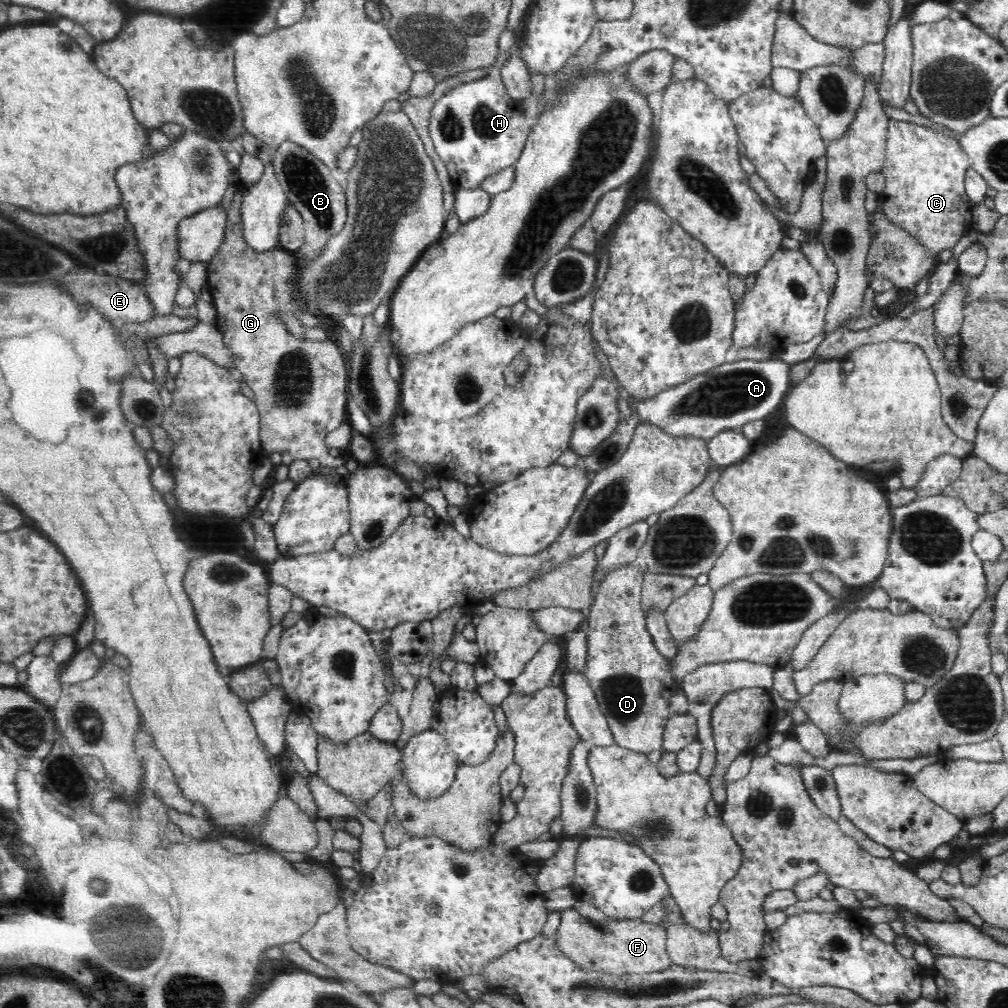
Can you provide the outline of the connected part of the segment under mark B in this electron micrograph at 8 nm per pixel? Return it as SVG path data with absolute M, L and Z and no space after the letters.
M282 142L272 154L274 172L276 173L283 193L287 196L290 205L302 215L305 231L305 242L310 244L316 255L321 253L322 247L328 242L328 239L338 231L342 231L347 222L347 200L345 189L332 177L331 169L322 161L319 161L314 155L307 152L306 149L295 145L293 142Z

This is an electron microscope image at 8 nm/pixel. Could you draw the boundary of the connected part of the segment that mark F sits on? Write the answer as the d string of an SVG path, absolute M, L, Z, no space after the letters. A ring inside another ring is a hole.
M570 908L561 911L557 946L569 955L585 971L601 971L607 974L648 974L663 972L674 964L665 949L665 926L644 923L642 918L630 921L594 922Z

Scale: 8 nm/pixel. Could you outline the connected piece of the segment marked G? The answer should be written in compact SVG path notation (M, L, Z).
M240 187L234 193L227 210L225 237L218 252L207 264L206 287L217 312L216 328L221 334L223 344L231 350L235 367L254 391L255 404L261 418L261 447L266 450L266 454L271 456L271 453L280 453L282 464L287 467L295 461L316 458L326 469L339 468L342 461L330 456L325 440L329 432L336 430L347 418L349 356L342 352L340 345L333 342L304 340L292 336L279 320L280 313L299 313L299 301L295 300L295 289L292 288L297 266L296 257L279 244L265 253L254 253L248 248L242 234L241 202L244 192L245 187Z

